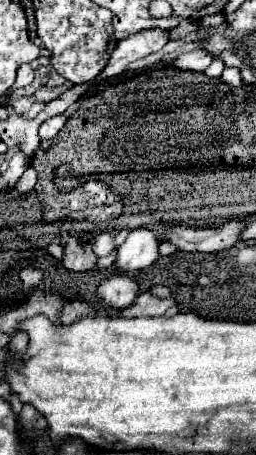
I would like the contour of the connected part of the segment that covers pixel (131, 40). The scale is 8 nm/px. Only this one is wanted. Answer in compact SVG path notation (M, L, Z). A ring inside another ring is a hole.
M150 29L150 33L138 33L138 37L126 37L126 39L118 41L104 71L96 79L86 83L84 87L92 87L96 83L102 83L110 77L120 75L124 71L124 67L128 67L132 61L142 59L142 57L162 49L166 43L168 43L168 33L162 33L162 29L156 29L156 31Z

